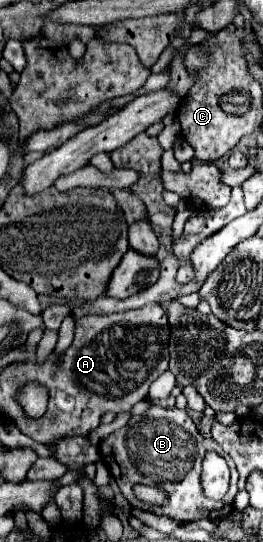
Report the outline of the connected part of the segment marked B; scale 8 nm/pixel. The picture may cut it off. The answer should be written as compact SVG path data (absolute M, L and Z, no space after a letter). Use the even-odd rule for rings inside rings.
M151 406L143 416L131 416L129 424L113 434L109 434L101 444L99 452L103 462L109 466L111 476L119 484L123 496L129 500L131 506L149 510L159 516L169 516L179 522L193 522L201 518L209 520L223 520L233 510L233 498L237 488L231 488L225 500L215 502L203 496L199 476L201 476L201 462L207 450L221 452L219 444L213 438L203 438L185 410L179 408L161 408ZM145 484L157 486L167 494L167 504L143 504L135 496L131 496L131 486Z

